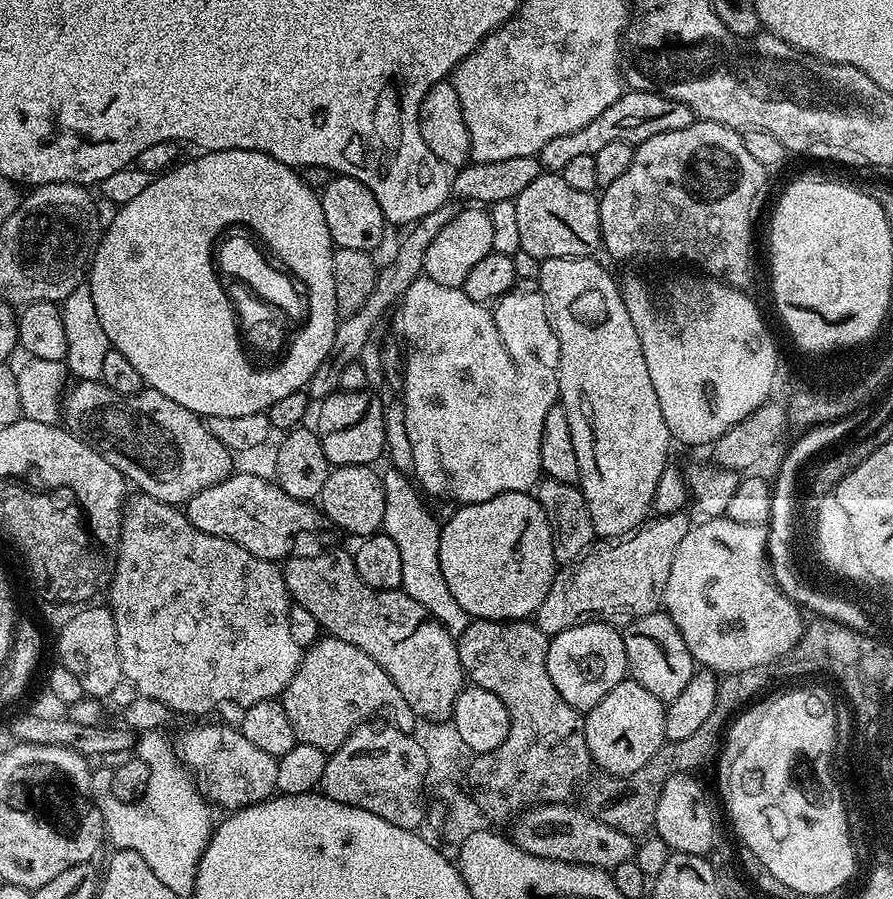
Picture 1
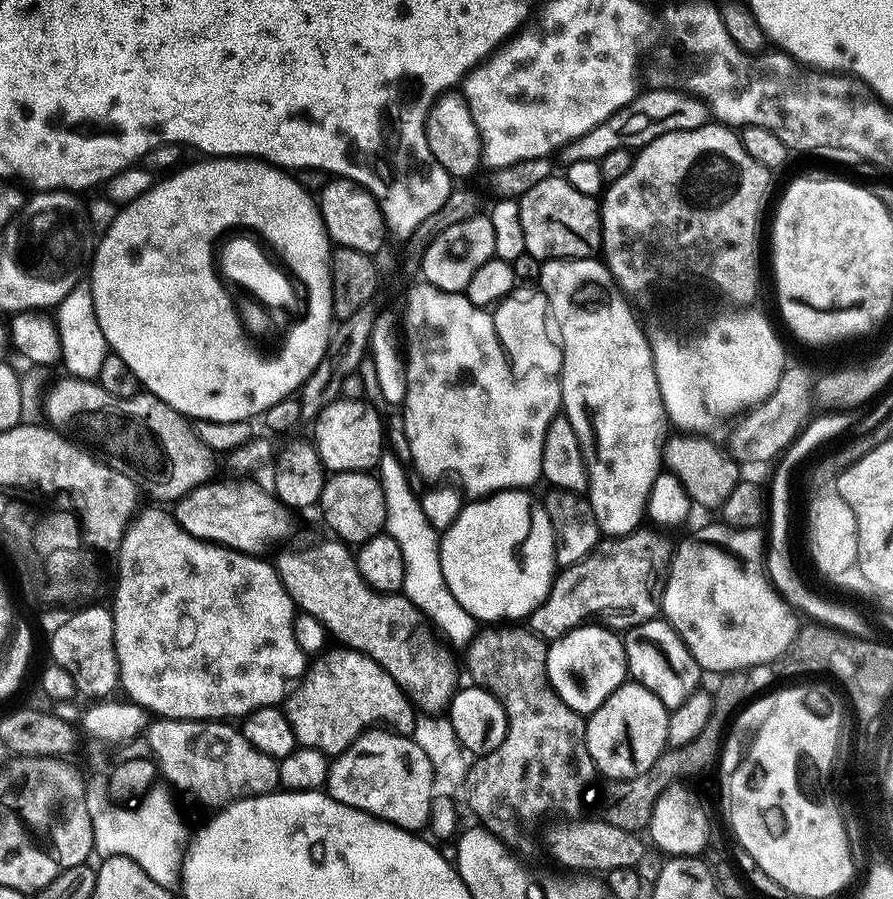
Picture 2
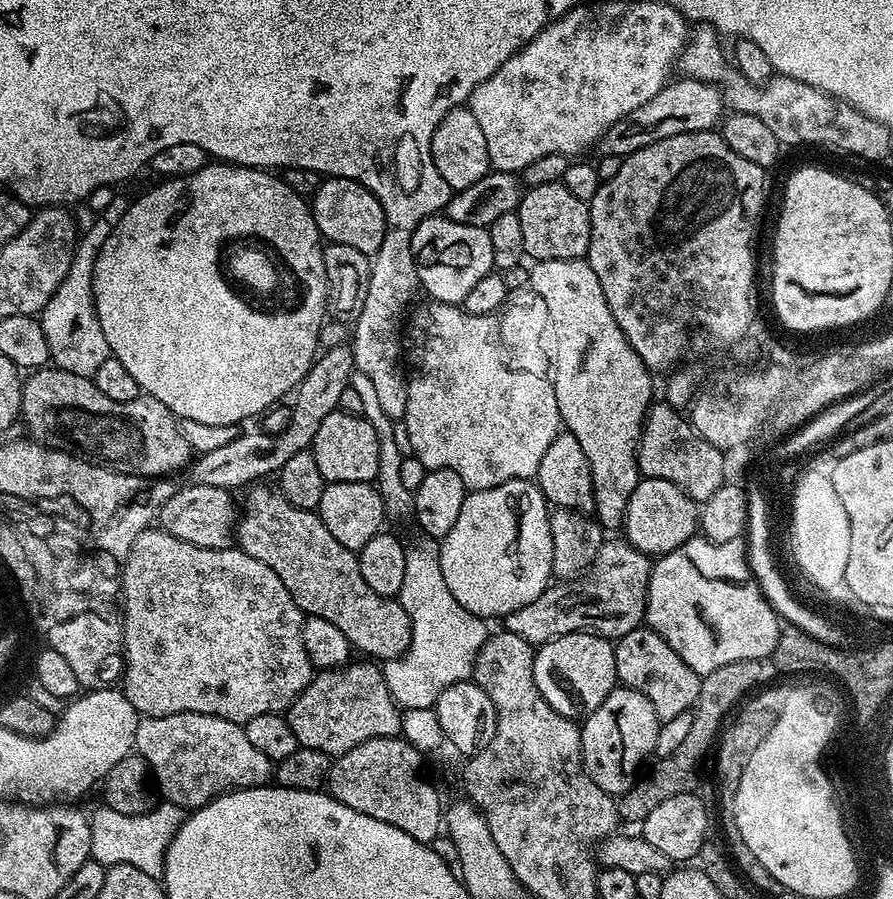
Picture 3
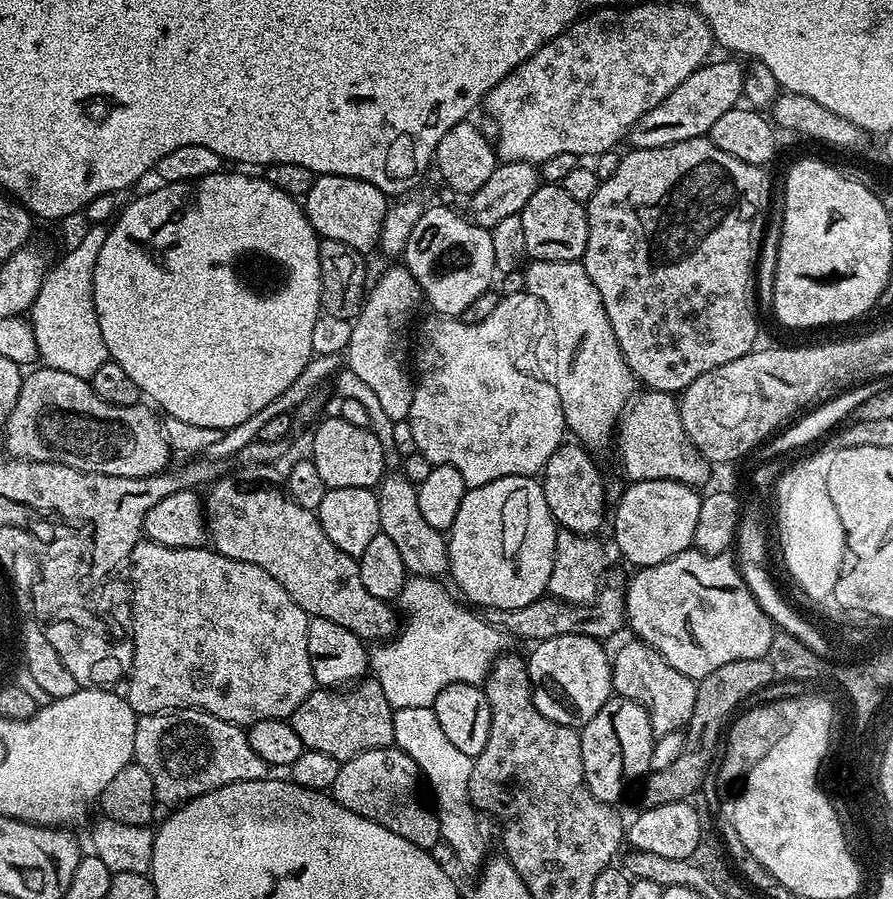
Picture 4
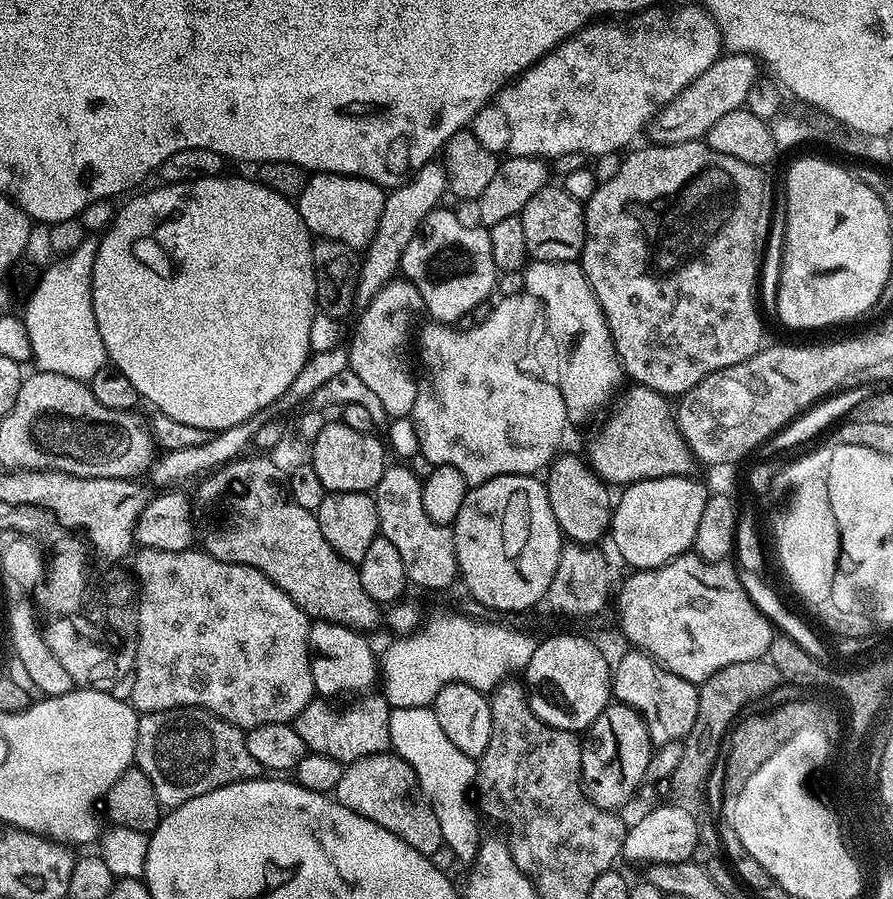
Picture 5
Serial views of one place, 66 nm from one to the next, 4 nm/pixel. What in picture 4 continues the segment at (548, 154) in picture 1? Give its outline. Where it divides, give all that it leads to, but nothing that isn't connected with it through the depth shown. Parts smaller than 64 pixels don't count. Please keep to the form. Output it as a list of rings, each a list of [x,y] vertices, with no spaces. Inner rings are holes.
[[[735,59],[716,60],[705,63],[682,86],[678,86],[654,110],[646,110],[638,122],[628,131],[626,140],[632,148],[661,148],[667,144],[677,144],[690,138],[707,136],[710,126],[726,114],[726,110],[737,107],[744,95],[745,65],[735,64]]]

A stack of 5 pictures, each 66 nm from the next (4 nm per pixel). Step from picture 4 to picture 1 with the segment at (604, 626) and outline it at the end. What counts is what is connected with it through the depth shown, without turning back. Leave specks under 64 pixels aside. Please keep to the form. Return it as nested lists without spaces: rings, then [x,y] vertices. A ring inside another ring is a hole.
[[[681,510],[651,517],[631,535],[623,537],[620,541],[601,541],[591,547],[582,557],[563,565],[553,577],[547,598],[536,609],[534,622],[543,633],[551,638],[561,633],[562,630],[591,623],[594,617],[604,619],[613,626],[626,626],[639,617],[659,611],[663,605],[664,592],[666,583],[669,582],[674,555],[677,554],[679,543],[686,538],[692,525],[692,518],[689,518],[686,513],[687,511]]]

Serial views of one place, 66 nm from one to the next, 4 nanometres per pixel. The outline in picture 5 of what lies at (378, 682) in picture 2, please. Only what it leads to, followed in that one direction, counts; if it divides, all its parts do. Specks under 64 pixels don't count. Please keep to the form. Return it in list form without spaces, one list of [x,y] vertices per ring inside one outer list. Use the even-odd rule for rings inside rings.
[[[368,694],[357,700],[360,700],[357,704],[352,704],[339,712],[338,709],[328,705],[331,703],[327,699],[313,698],[296,715],[294,727],[298,730],[298,738],[302,738],[309,752],[317,752],[326,758],[334,758],[339,764],[347,766],[353,764],[358,758],[387,752],[392,748],[390,738],[392,708],[389,707],[383,695]]]

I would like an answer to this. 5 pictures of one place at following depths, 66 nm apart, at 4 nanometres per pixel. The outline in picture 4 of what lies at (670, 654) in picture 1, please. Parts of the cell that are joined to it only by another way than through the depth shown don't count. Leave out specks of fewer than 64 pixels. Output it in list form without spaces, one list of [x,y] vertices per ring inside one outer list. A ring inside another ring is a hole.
[[[633,639],[612,661],[612,690],[617,696],[625,696],[638,702],[650,718],[650,726],[656,736],[687,729],[694,714],[697,681],[674,670],[658,650],[642,640]]]

